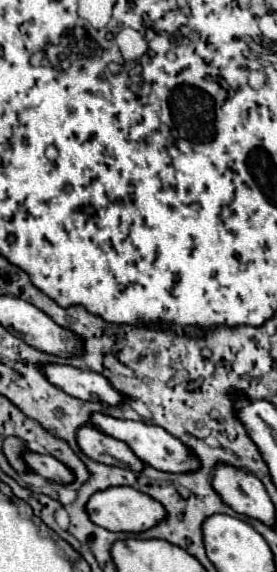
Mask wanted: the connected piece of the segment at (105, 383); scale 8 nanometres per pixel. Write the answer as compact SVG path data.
M46 365L44 373L52 385L78 399L98 401L104 405L122 405L128 401L106 377L94 371L82 371L70 365Z

